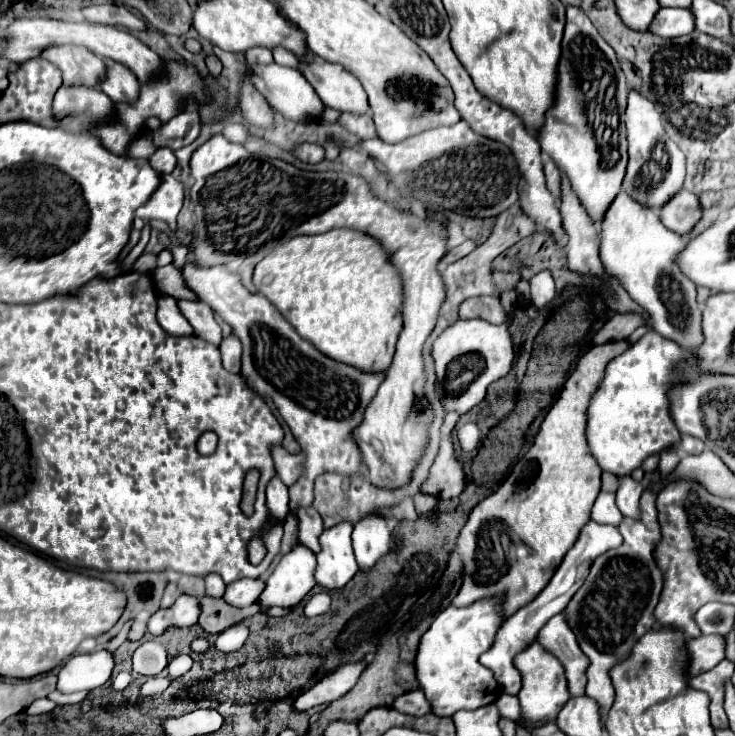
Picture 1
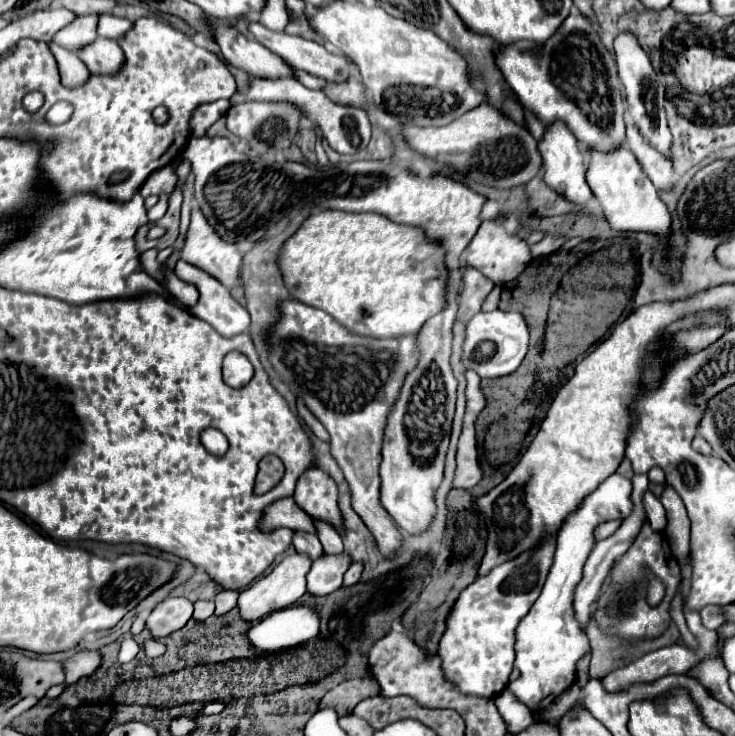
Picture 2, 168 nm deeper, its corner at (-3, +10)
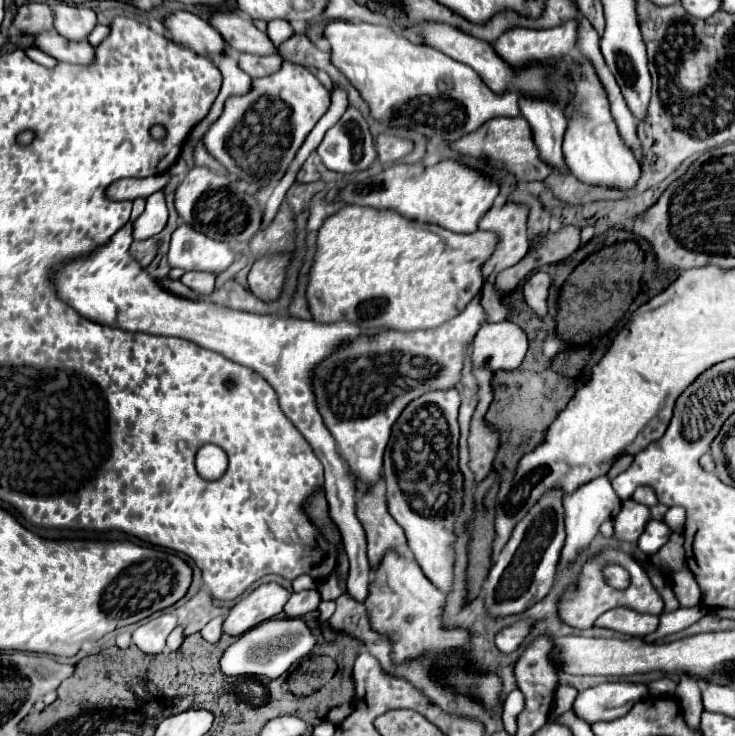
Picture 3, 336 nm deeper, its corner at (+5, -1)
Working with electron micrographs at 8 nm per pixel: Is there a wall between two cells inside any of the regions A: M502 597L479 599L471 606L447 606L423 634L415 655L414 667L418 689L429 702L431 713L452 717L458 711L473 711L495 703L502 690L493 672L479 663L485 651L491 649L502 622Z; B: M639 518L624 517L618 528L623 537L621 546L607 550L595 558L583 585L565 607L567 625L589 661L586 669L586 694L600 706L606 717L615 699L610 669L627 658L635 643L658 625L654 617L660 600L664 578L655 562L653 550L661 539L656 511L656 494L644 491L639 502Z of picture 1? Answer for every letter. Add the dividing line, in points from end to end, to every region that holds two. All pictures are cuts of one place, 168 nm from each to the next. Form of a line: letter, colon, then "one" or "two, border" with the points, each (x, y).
A: one
B: one

